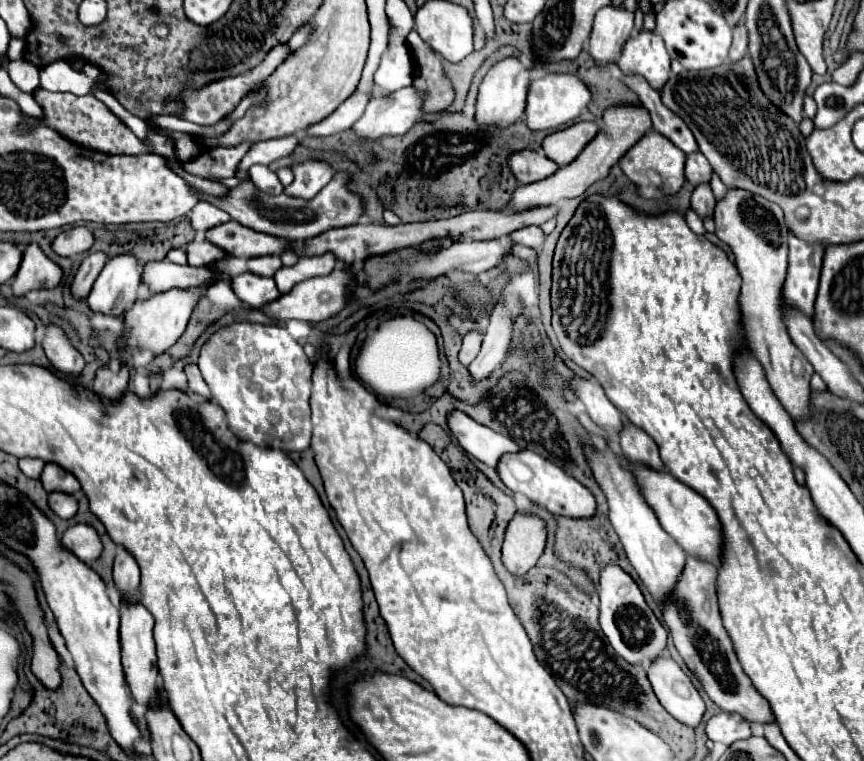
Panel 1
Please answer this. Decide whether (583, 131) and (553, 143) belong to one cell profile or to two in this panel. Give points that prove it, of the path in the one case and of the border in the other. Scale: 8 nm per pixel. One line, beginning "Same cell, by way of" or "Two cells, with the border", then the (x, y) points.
Same cell, by way of (568, 137)

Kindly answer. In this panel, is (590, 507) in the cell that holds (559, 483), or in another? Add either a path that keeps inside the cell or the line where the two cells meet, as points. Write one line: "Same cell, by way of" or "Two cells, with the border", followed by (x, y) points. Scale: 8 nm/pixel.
Same cell, by way of (575, 495)

